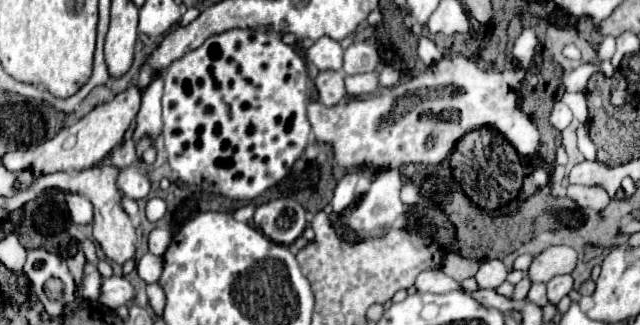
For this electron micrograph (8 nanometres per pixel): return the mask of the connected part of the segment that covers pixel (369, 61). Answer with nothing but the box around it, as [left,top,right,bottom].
[344,42,378,74]

